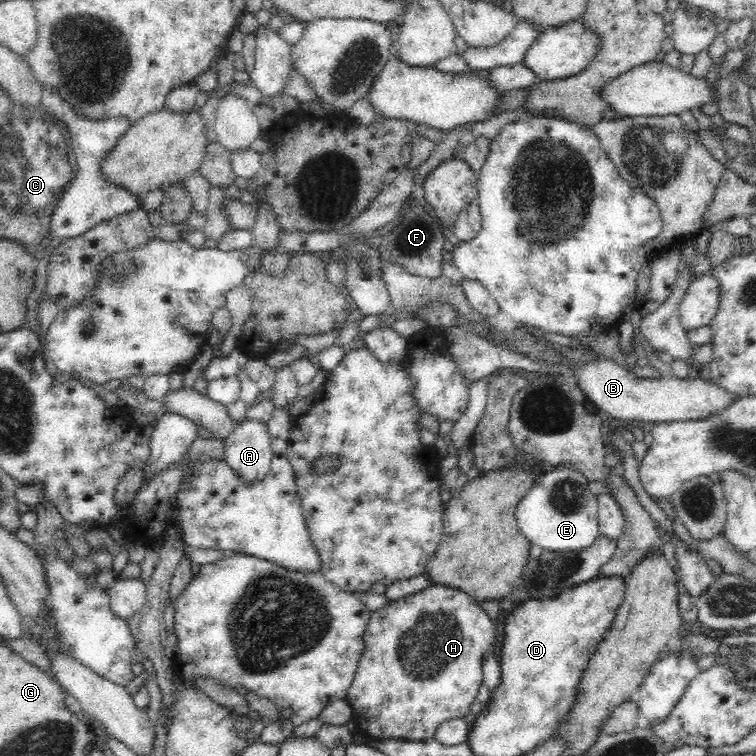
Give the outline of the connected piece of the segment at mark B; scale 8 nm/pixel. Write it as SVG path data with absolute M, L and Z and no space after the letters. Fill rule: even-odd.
M610 360L592 362L588 366L571 367L577 371L578 387L605 418L639 420L645 422L647 426L655 423L708 420L712 416L722 414L740 398L703 376L690 380L676 377L674 374L665 374L641 379Z

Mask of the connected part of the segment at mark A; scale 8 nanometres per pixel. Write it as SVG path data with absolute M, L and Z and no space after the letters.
M248 418L243 423L238 423L236 430L230 434L230 438L224 441L225 446L225 463L230 467L230 470L242 481L250 482L263 482L266 476L269 476L270 466L274 451L270 446L269 432L267 425Z

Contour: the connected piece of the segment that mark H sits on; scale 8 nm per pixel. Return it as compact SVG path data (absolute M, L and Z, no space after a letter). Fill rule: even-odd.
M434 583L422 592L391 601L382 611L373 612L364 634L364 654L346 694L361 735L376 739L432 740L442 721L465 716L483 682L483 654L496 652L499 646L499 626L494 625L480 606L469 594Z

